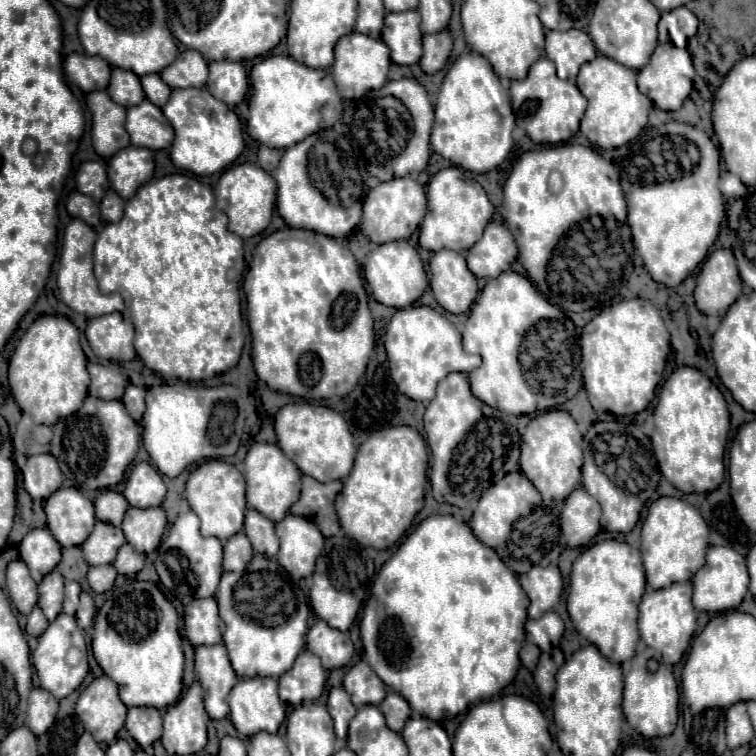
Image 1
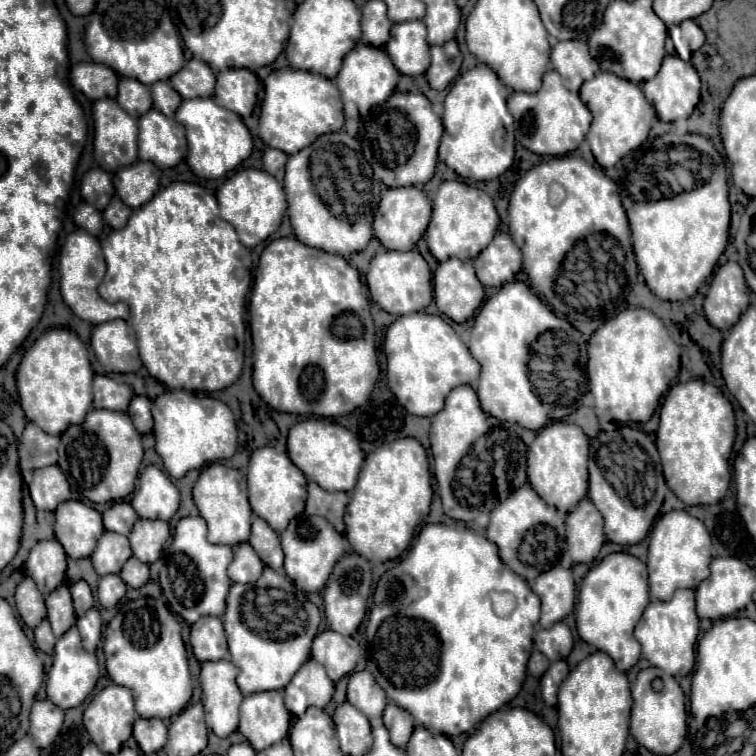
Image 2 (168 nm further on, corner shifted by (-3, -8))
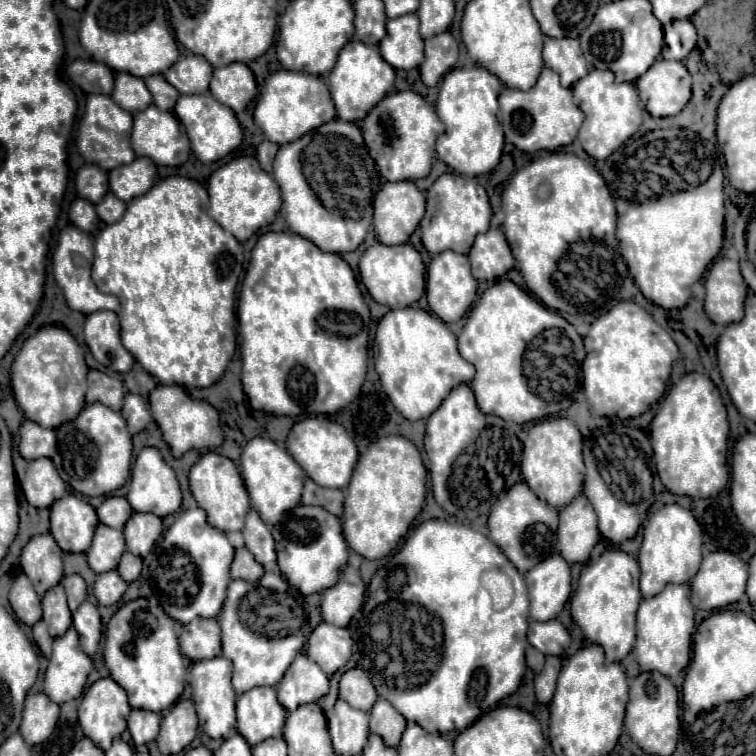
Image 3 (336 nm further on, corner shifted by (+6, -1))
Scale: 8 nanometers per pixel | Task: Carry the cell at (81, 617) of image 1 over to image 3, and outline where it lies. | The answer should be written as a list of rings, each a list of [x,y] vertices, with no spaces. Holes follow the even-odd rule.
[[[83,602],[77,612],[73,614],[73,628],[79,634],[81,640],[81,648],[85,650],[85,654],[93,656],[99,648],[99,640],[103,634],[103,626],[101,626],[101,616],[99,610],[91,604],[91,602]]]

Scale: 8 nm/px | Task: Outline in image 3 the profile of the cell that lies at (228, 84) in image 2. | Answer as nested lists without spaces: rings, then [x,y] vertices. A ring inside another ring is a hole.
[[[233,62],[229,66],[217,68],[211,80],[211,94],[221,104],[229,106],[235,112],[243,112],[257,94],[257,82],[253,72],[239,72],[239,70],[251,70],[251,68],[247,64]]]

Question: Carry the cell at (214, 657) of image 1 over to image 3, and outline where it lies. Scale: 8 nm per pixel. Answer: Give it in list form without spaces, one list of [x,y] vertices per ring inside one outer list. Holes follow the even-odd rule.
[[[223,656],[211,660],[199,660],[193,664],[191,670],[191,688],[193,688],[193,702],[199,714],[199,726],[211,738],[227,738],[235,728],[235,690],[231,686],[231,666],[229,660]]]

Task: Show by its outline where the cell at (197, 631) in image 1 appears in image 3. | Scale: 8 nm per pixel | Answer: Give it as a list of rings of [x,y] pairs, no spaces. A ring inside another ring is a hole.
[[[197,618],[181,628],[179,644],[189,660],[215,658],[221,654],[221,628],[215,618]]]

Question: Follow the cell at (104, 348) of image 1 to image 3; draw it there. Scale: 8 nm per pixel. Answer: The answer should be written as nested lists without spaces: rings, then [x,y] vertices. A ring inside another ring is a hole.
[[[101,310],[85,320],[85,342],[95,360],[115,372],[129,372],[135,358],[125,350],[119,336],[119,318],[115,312]]]

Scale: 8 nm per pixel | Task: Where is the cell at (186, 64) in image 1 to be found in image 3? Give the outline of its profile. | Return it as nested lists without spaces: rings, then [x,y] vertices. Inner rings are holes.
[[[197,54],[183,56],[165,74],[167,82],[173,84],[181,94],[205,94],[209,90],[213,66]]]

